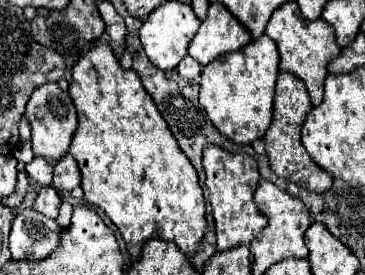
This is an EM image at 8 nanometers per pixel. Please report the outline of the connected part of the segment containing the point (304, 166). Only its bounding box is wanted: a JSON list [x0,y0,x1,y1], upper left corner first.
[264,73,332,193]

